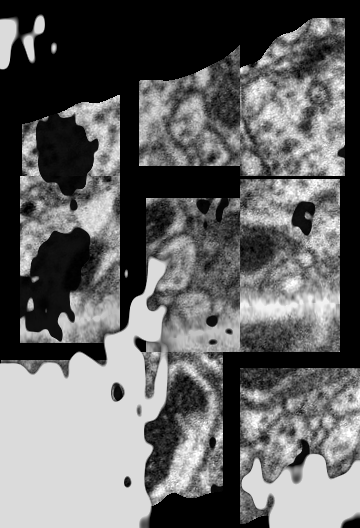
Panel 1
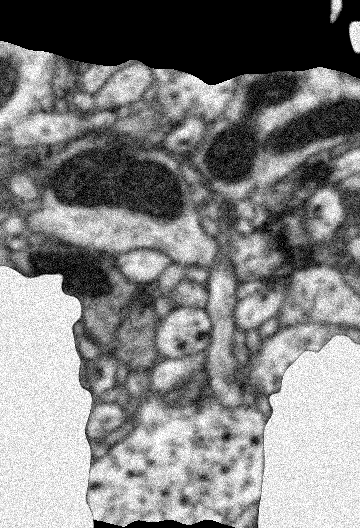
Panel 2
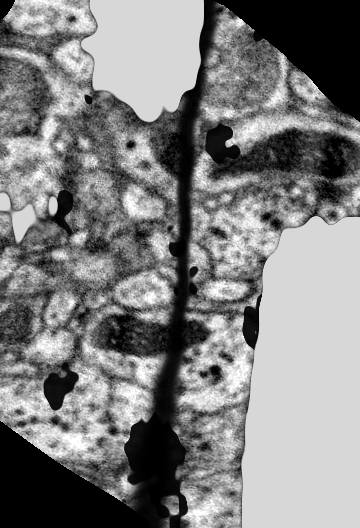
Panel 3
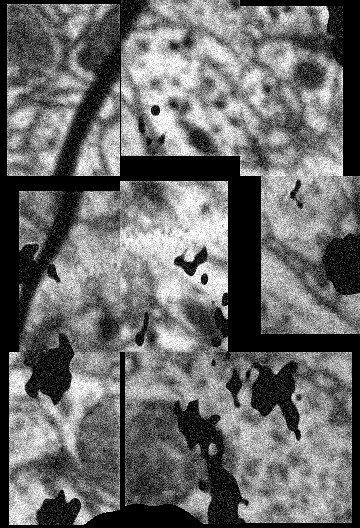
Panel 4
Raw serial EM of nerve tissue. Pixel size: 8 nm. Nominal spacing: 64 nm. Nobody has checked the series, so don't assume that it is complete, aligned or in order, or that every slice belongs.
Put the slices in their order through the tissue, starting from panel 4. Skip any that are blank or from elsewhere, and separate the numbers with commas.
4, 3, 1, 2

